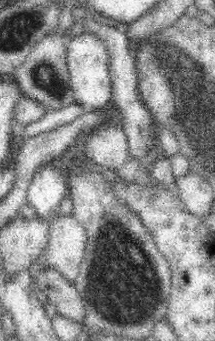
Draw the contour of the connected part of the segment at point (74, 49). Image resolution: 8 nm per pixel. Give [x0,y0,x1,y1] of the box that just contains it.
[66,29,112,111]

